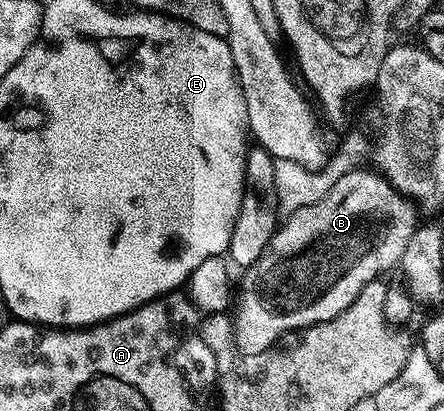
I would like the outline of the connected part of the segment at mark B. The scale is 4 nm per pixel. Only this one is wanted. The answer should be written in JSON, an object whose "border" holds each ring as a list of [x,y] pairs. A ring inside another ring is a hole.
{"border":[[[361,168],[342,176],[318,204],[306,204],[306,208],[298,208],[298,212],[287,215],[279,223],[270,244],[266,244],[262,256],[243,271],[241,282],[239,279],[238,305],[234,313],[237,351],[244,356],[263,355],[285,334],[334,320],[338,312],[350,308],[366,284],[377,281],[387,270],[395,271],[399,267],[406,244],[410,244],[410,236],[414,236],[418,225],[416,208],[418,210],[417,203],[383,174],[372,168]]]}

